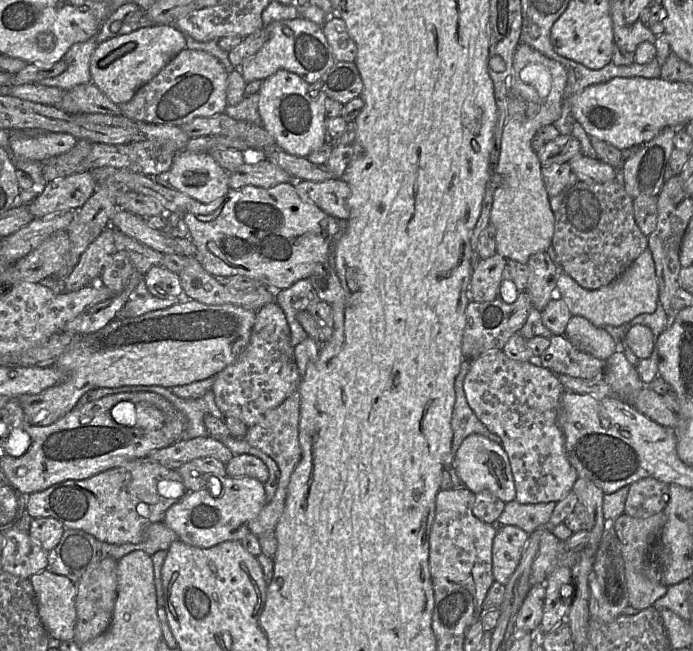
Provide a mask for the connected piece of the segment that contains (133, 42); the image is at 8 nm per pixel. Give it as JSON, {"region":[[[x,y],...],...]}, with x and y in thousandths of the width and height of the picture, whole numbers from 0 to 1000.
{"region":[[[218,37],[165,55],[146,65],[136,77],[130,92],[131,126],[163,158],[176,161],[267,74],[267,52],[253,38]]]}

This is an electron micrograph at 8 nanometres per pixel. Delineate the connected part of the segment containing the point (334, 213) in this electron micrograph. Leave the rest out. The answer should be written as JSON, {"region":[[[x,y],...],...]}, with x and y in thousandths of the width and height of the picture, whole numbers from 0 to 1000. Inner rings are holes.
{"region":[[[475,275],[465,280],[429,276],[426,290],[439,309],[456,315],[482,335],[501,339],[505,287],[495,275]]]}

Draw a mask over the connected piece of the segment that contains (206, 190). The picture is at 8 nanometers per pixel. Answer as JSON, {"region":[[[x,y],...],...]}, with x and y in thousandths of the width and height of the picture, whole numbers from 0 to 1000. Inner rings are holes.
{"region":[[[257,232],[245,260],[229,272],[294,313],[315,307],[330,292],[329,264],[299,233]]]}

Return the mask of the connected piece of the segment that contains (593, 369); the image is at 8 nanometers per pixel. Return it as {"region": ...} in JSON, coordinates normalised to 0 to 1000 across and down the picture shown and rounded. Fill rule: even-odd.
{"region":[[[797,515],[792,522],[794,528],[786,541],[779,548],[772,548],[779,555],[782,564],[792,567],[801,576],[820,576],[827,581],[872,579],[873,555],[831,536],[815,515]]]}

